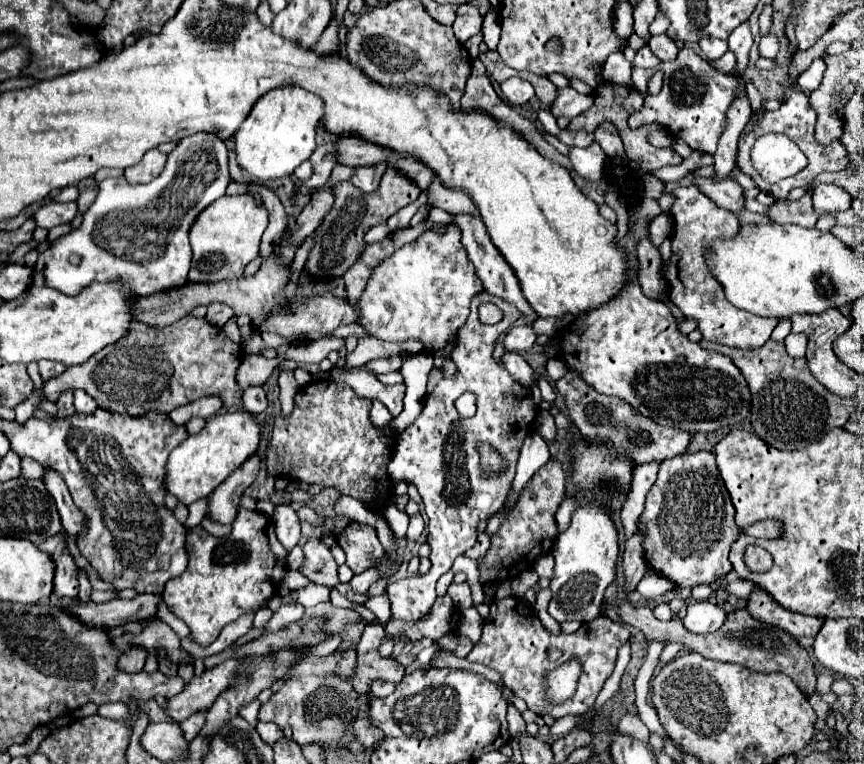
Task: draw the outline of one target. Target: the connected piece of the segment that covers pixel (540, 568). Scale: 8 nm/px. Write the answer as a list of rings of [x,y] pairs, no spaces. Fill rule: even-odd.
[[[551,553],[544,554],[544,556],[540,556],[540,558],[536,560],[534,569],[540,577],[551,579],[554,571],[554,564],[555,561],[553,555]]]

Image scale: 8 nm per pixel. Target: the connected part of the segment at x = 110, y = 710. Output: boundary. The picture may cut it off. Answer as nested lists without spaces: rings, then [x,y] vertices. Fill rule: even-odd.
[[[104,702],[98,706],[98,714],[104,718],[122,720],[122,718],[128,718],[128,706],[124,702]]]

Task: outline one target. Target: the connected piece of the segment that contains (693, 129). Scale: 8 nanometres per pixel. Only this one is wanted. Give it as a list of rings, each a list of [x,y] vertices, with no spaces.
[[[682,48],[676,60],[664,62],[662,72],[664,86],[660,94],[646,94],[644,84],[638,86],[644,94],[644,104],[640,110],[630,114],[628,126],[632,130],[638,130],[642,126],[660,124],[664,130],[670,132],[672,138],[684,140],[692,150],[714,154],[722,126],[726,126],[726,106],[730,106],[734,98],[734,78],[730,78],[730,74],[716,72],[704,58],[700,58],[690,48]]]

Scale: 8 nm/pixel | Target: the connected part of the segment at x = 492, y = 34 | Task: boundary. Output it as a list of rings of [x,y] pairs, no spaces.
[[[488,10],[488,14],[484,16],[484,42],[489,50],[496,50],[498,38],[500,38],[500,16],[494,10]]]

